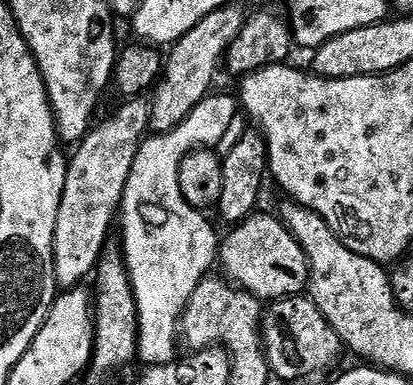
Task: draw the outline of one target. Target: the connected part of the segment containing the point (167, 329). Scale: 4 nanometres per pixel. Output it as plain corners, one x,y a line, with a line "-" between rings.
217,92
211,93
196,109
189,114
186,119
180,123
174,130
169,130
167,134
154,134
153,136
147,137
143,141
142,145
138,148
138,155
136,160
132,164
130,169
130,175
128,176
128,184
126,185
126,191
122,197
121,218
120,226
122,222
122,242
120,241
121,249
124,251
124,257
126,259
126,269
130,271
130,282
134,285
134,298
138,301
138,342
139,342
139,353
141,361
143,363
173,363
176,356
174,356
174,334
176,338
176,331
180,326
180,319
182,314
186,311
186,305
188,304
190,297
196,288
202,282
202,279
207,277
211,273
210,265
215,265
216,255
220,250
220,238
219,235
214,235
214,230
210,227
210,222
206,219
207,215
203,211
195,210
194,207
187,204
184,201
184,192
180,192
180,172
178,169
182,164
183,158
186,155
193,152
193,150
201,150
203,148
214,148
217,147
217,142
222,142
226,138
226,133
230,130
230,125
234,122
234,117
240,114
240,102
237,97
234,98
230,94
217,94

